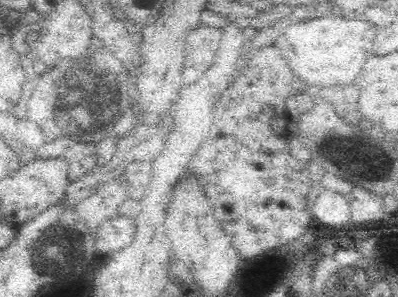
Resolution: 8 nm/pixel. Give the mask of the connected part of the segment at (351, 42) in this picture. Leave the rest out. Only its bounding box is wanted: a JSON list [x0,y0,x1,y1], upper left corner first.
[276,16,374,84]

